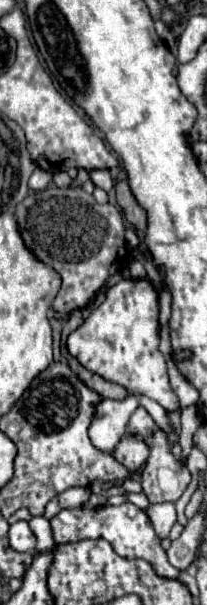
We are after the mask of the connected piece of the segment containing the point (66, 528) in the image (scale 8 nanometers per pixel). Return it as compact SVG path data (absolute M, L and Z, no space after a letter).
M123 503L119 507L113 505L105 505L99 509L73 509L73 511L61 511L59 515L55 515L51 519L51 527L53 527L53 537L55 543L75 543L75 541L83 541L83 539L107 539L111 543L111 547L115 549L117 555L125 557L125 559L145 559L153 565L153 569L157 571L159 577L167 577L167 579L177 579L179 577L179 569L175 569L165 555L165 549L161 547L161 539L157 537L149 517L137 509L133 503Z

